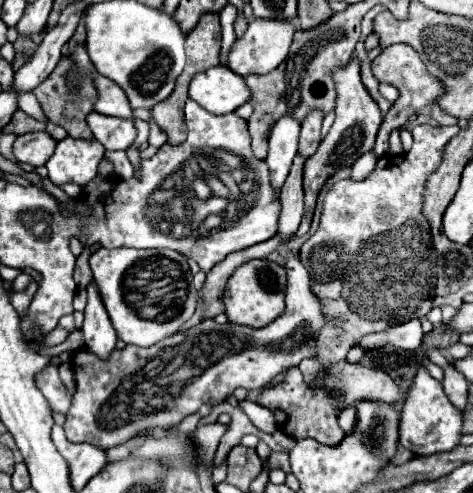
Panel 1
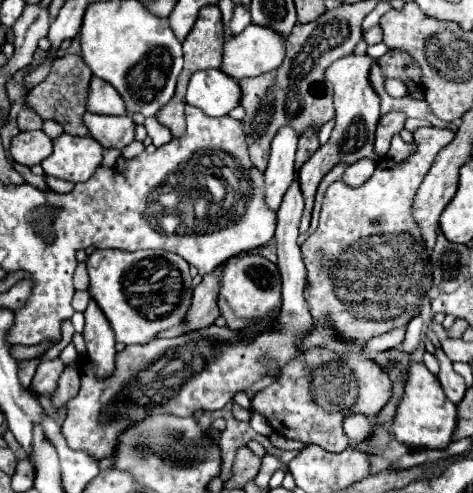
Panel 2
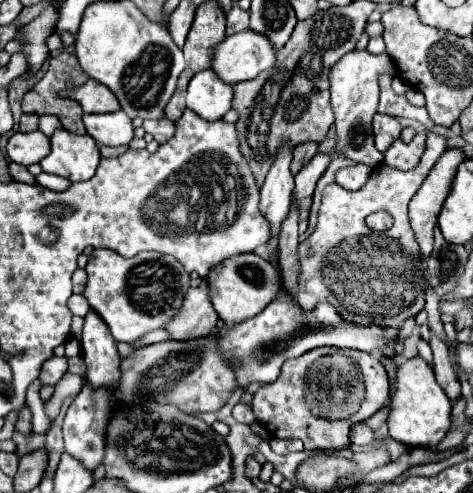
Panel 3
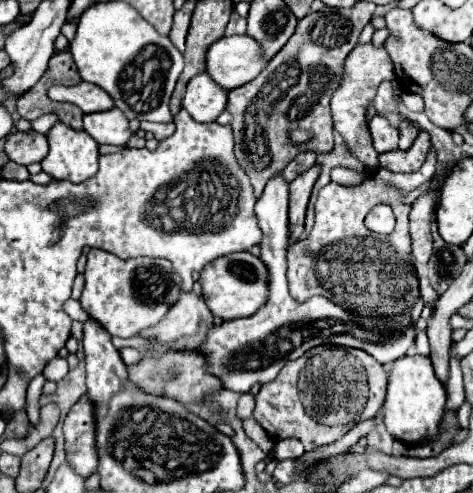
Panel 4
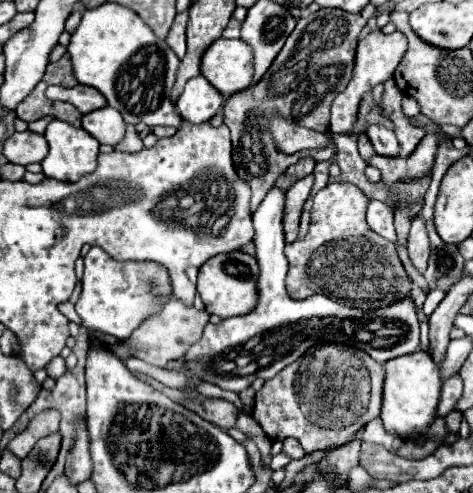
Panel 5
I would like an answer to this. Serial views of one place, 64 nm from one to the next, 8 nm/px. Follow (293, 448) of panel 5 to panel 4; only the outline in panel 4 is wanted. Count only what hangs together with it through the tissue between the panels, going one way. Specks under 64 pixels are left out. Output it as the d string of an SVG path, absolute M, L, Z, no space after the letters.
M284 438L278 440L274 446L276 458L278 460L286 460L286 458L300 458L304 454L304 446L300 444L298 438Z

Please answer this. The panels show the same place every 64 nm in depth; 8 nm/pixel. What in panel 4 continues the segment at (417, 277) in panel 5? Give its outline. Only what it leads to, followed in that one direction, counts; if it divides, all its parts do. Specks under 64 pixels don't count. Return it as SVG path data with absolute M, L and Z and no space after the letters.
M417 274L419 280L419 288L420 294L422 294L422 298L424 298L424 304L428 304L428 302L436 302L438 300L438 296L436 296L436 292L434 292L434 288L428 284L428 279L421 277Z

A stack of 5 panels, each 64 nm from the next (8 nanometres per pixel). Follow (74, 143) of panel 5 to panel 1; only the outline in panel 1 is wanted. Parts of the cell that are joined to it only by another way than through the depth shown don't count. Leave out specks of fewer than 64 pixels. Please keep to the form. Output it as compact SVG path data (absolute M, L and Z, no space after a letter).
M66 136L64 140L56 142L56 150L44 166L48 170L48 178L56 186L68 182L84 186L96 176L102 158L104 158L104 146L100 142L76 140Z

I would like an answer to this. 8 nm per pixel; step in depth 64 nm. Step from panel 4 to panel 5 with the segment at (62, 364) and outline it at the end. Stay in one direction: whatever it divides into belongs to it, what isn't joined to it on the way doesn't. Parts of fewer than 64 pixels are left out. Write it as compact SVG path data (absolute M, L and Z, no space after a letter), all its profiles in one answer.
M56 356L56 358L52 358L50 362L48 362L48 366L46 366L46 372L48 372L48 376L50 378L60 378L64 372L66 372L66 366L64 366L64 358L62 356Z

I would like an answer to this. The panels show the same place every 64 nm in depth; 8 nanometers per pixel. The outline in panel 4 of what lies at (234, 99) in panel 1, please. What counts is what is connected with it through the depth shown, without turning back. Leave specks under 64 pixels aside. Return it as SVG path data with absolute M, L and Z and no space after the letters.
M206 74L194 76L186 86L186 96L182 100L182 108L196 122L214 122L226 108L228 92Z

